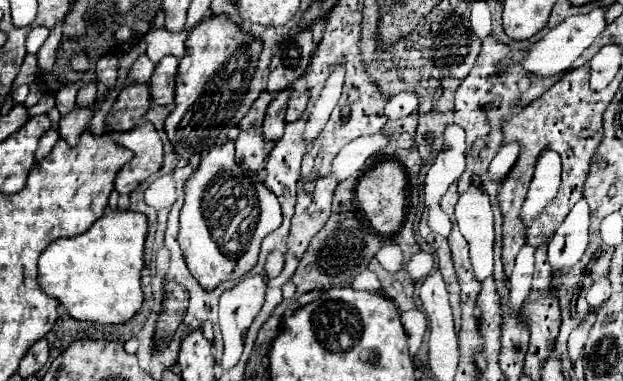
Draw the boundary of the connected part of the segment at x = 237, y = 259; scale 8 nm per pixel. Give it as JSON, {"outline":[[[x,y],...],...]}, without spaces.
{"outline":[[[231,140],[221,148],[211,148],[203,156],[199,170],[185,184],[179,244],[189,272],[207,292],[247,274],[257,264],[261,240],[281,224],[281,208],[275,194],[267,192],[253,172],[239,168],[233,152],[235,144]]]}

